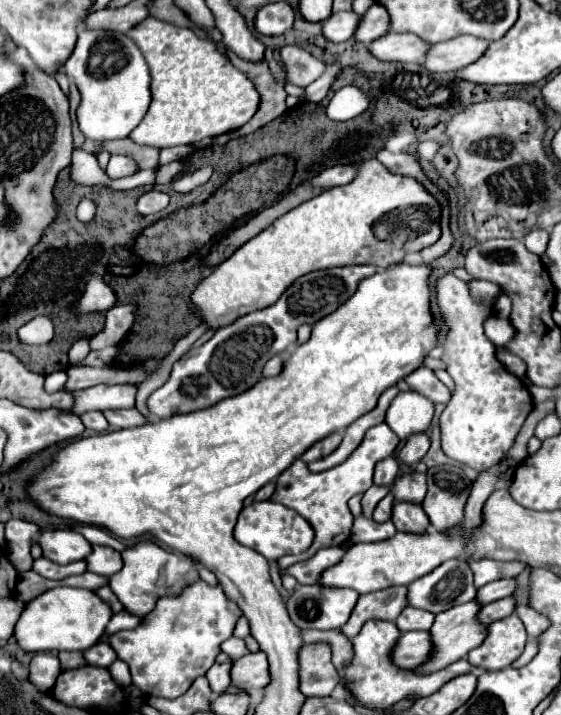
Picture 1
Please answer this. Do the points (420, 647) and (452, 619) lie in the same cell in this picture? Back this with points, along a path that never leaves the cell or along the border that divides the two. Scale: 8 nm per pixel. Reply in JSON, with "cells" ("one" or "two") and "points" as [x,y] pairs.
{"cells":"two","points":[[412,670],[416,667],[419,667],[431,655],[432,646],[428,630]]}

